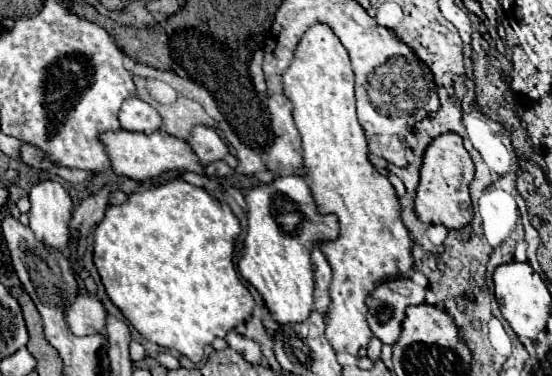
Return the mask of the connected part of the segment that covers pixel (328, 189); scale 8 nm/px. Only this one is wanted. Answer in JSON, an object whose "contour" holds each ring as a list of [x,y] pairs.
{"contour":[[[314,25],[304,33],[304,39],[298,43],[292,67],[282,77],[284,93],[292,99],[294,105],[294,121],[302,135],[304,143],[304,165],[308,169],[306,179],[312,187],[312,193],[318,201],[320,211],[336,213],[340,219],[340,237],[336,241],[328,241],[320,245],[320,251],[328,259],[332,267],[332,283],[330,283],[330,311],[326,315],[326,337],[336,353],[356,355],[362,347],[372,339],[370,325],[366,321],[368,305],[366,299],[370,293],[388,279],[410,279],[414,277],[414,257],[412,247],[414,241],[400,217],[402,205],[396,195],[396,189],[388,181],[388,177],[380,175],[374,165],[368,161],[366,137],[364,129],[356,119],[356,99],[354,99],[354,75],[348,63],[348,53],[344,45],[336,39],[328,25]]]}

